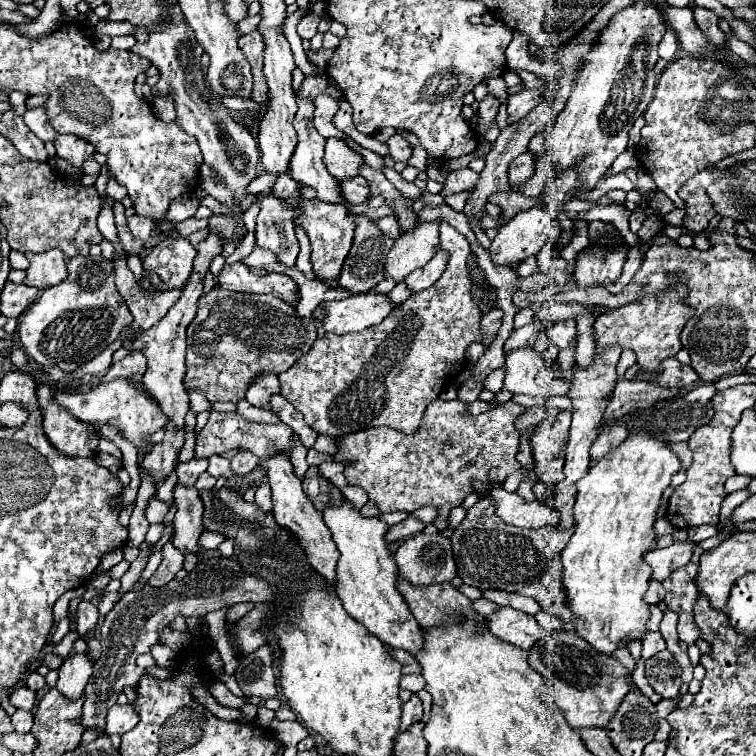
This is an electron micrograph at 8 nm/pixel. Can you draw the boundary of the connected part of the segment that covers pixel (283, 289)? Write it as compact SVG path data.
M244 262L224 264L218 274L218 284L224 290L234 292L256 292L256 294L272 294L288 304L296 304L296 282L278 272L268 272L264 268L252 268Z

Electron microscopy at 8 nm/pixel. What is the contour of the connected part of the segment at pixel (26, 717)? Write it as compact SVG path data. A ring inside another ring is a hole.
M16 710L16 712L12 714L12 726L14 726L14 732L18 732L18 734L30 732L30 728L32 728L32 720L34 720L34 714L32 714L32 712Z

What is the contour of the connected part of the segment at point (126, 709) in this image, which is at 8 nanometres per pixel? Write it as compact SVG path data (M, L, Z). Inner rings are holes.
M114 704L106 716L106 734L108 736L112 736L112 734L122 736L128 730L132 730L136 724L138 724L138 714L134 712L132 704L126 704L126 706Z

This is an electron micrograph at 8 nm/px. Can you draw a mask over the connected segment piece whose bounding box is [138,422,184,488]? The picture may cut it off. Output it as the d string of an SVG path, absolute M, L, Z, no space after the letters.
M166 424L164 440L154 444L152 450L144 456L144 460L138 464L138 470L152 476L154 486L162 486L162 482L168 478L168 474L178 466L178 454L184 446L184 428L176 430L174 424Z

